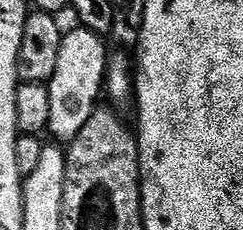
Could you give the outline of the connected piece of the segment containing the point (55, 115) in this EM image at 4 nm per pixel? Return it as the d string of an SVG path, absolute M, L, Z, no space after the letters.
M76 28L64 35L59 48L59 61L55 63L55 76L47 83L51 96L51 120L48 133L54 134L61 144L72 142L79 132L83 132L83 124L91 120L97 102L103 98L105 85L105 67L111 57L105 51L106 39L102 35L84 28Z

